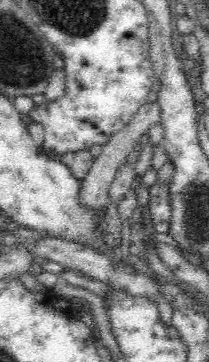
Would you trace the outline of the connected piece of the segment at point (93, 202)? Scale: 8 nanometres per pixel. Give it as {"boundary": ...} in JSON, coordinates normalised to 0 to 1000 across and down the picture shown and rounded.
{"boundary":[[[727,268],[679,287],[660,309],[632,323],[632,331],[584,359],[569,359],[555,373],[531,376],[517,395],[483,403],[483,417],[469,434],[450,439],[435,467],[383,503],[378,552],[402,572],[450,580],[507,575],[526,552],[517,539],[522,519],[565,475],[565,464],[608,450],[603,436],[641,414],[641,403],[665,398],[670,378],[708,367],[713,354],[766,337],[770,304],[746,273]]]}

